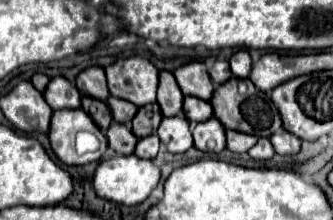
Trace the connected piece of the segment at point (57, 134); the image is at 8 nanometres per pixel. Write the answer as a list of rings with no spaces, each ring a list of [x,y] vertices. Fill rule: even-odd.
[[[78,108],[78,110],[56,110],[52,114],[48,138],[50,138],[52,152],[58,156],[60,162],[64,162],[68,166],[80,166],[80,164],[88,164],[88,162],[100,160],[102,154],[108,148],[106,136],[102,134],[100,128],[96,128],[96,124],[90,120],[90,116],[82,108]],[[80,130],[88,130],[88,132],[94,132],[98,136],[100,150],[96,154],[90,154],[90,156],[78,156],[76,154],[74,136]]]

